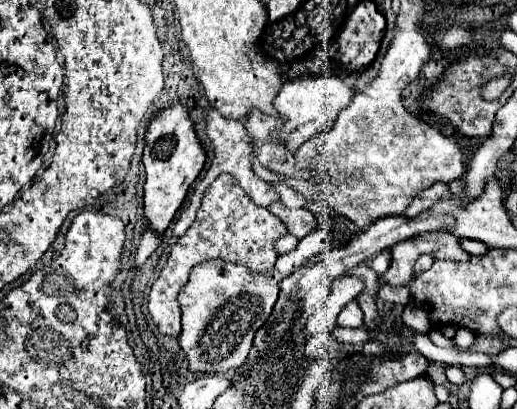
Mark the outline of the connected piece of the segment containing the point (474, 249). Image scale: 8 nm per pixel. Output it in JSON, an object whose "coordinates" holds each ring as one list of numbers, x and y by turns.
{"coordinates":[[461,239,460,245,469,255,485,255,485,251,487,251,487,245,485,243,471,241,471,239]]}

